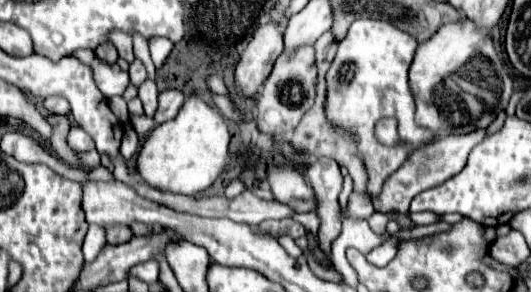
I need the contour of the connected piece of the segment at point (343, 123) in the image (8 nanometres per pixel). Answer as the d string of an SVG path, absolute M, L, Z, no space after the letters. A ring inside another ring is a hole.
M373 18L355 20L347 36L339 42L337 56L327 72L327 118L343 130L355 134L359 152L369 172L369 184L365 190L367 194L379 194L385 178L393 174L393 170L397 170L407 158L405 148L387 148L375 140L373 128L381 118L397 118L399 136L405 138L411 146L419 146L433 136L429 130L419 128L413 122L415 102L407 84L407 72L413 62L415 50L417 38L403 30L397 30L397 26L393 26L391 22Z

